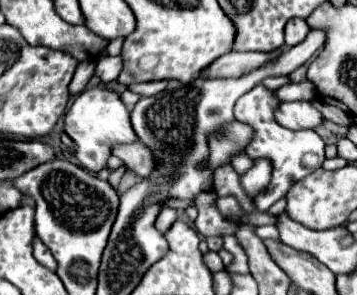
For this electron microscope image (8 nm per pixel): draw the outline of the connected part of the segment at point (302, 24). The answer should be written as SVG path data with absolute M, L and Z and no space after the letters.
M290 19L286 23L286 29L284 29L284 35L286 35L286 47L294 47L298 43L302 43L308 35L310 27L304 19Z

